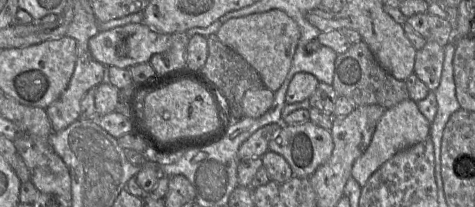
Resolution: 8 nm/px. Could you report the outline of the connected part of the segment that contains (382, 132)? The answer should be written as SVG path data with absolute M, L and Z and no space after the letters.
M405 100L386 109L379 120L368 148L354 162L351 177L364 186L370 176L398 152L429 138L430 122L421 113L416 102Z

